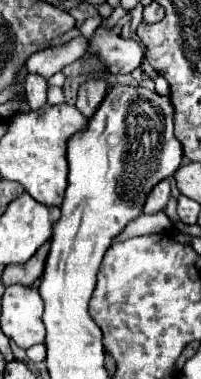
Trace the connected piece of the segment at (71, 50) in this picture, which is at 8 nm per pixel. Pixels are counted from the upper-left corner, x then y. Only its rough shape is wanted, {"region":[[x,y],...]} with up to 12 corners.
{"region":[[75,36],[27,60],[29,73],[51,78],[81,58],[87,38]]}

